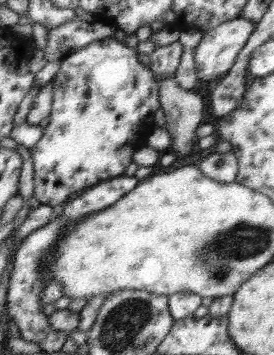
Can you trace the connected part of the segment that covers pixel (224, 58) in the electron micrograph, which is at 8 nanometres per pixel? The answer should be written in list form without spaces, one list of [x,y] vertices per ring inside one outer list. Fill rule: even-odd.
[[[239,17],[203,33],[201,43],[195,49],[195,64],[199,85],[219,81],[236,65],[240,51],[256,31],[253,20]]]

